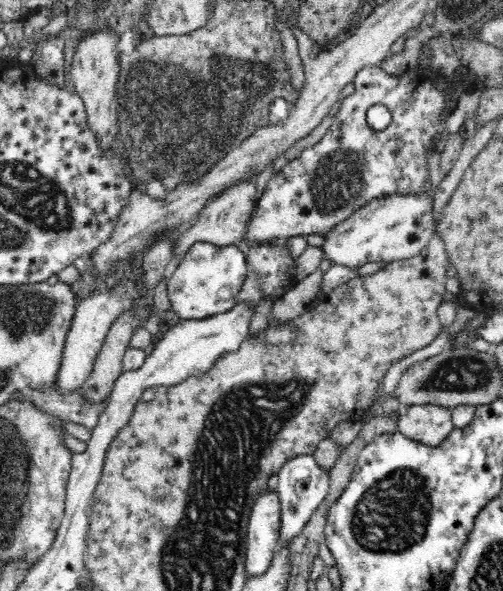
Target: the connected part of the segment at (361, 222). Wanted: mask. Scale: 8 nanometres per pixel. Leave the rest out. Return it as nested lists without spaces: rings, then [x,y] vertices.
[[[428,187],[417,195],[393,194],[362,205],[356,213],[325,234],[325,241],[320,247],[323,260],[358,269],[370,262],[390,263],[417,255],[435,232],[430,192],[432,190]]]

